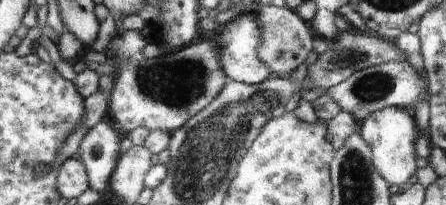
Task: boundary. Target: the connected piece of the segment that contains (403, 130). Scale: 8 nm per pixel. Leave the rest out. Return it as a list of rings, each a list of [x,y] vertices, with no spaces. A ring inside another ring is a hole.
[[[386,107],[372,112],[362,123],[360,135],[370,145],[372,163],[376,171],[390,183],[399,186],[406,183],[416,171],[416,125],[407,109],[400,107]]]

